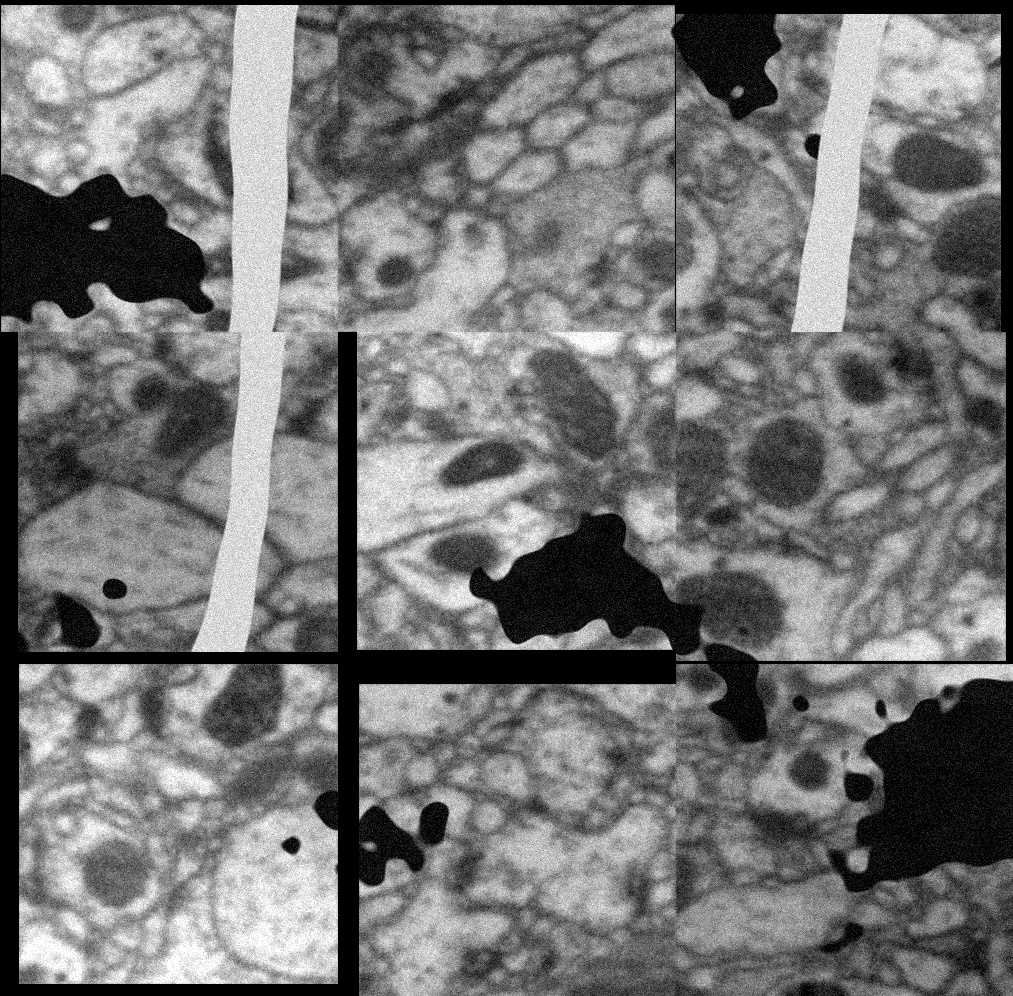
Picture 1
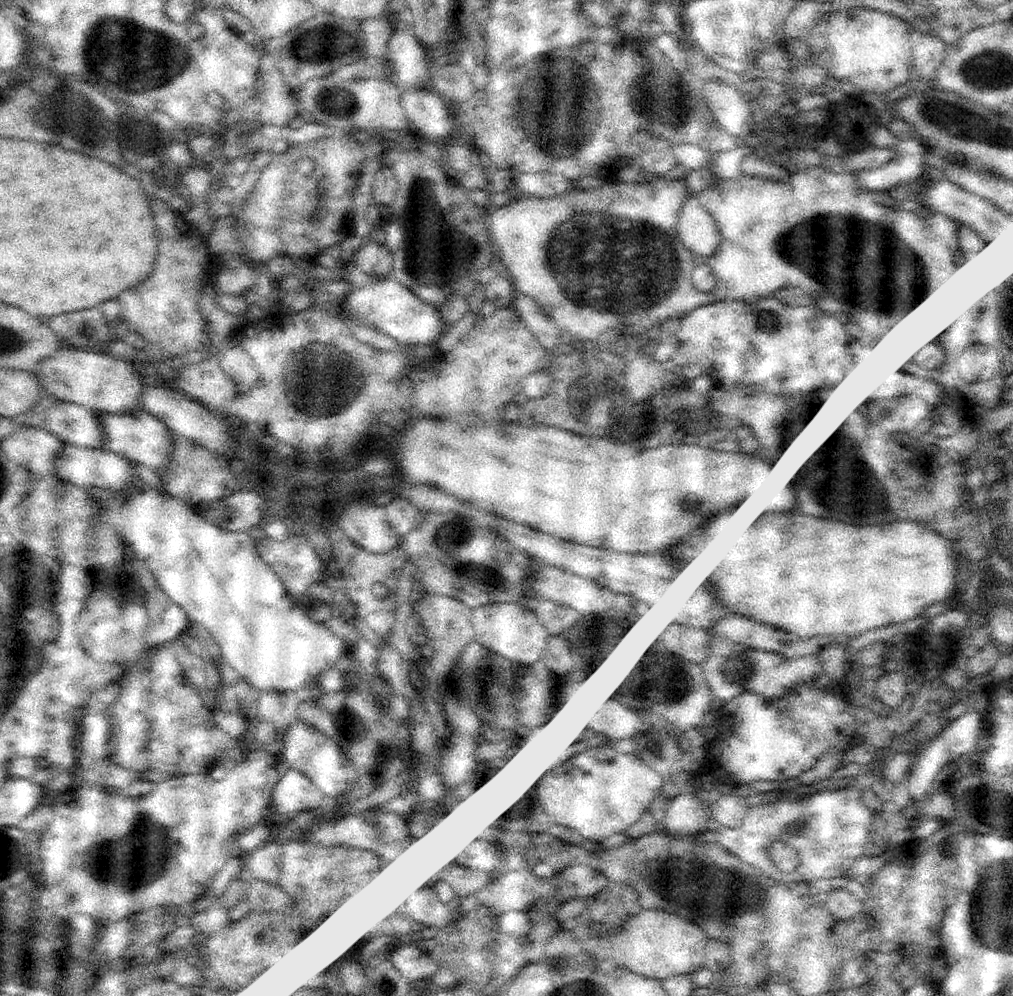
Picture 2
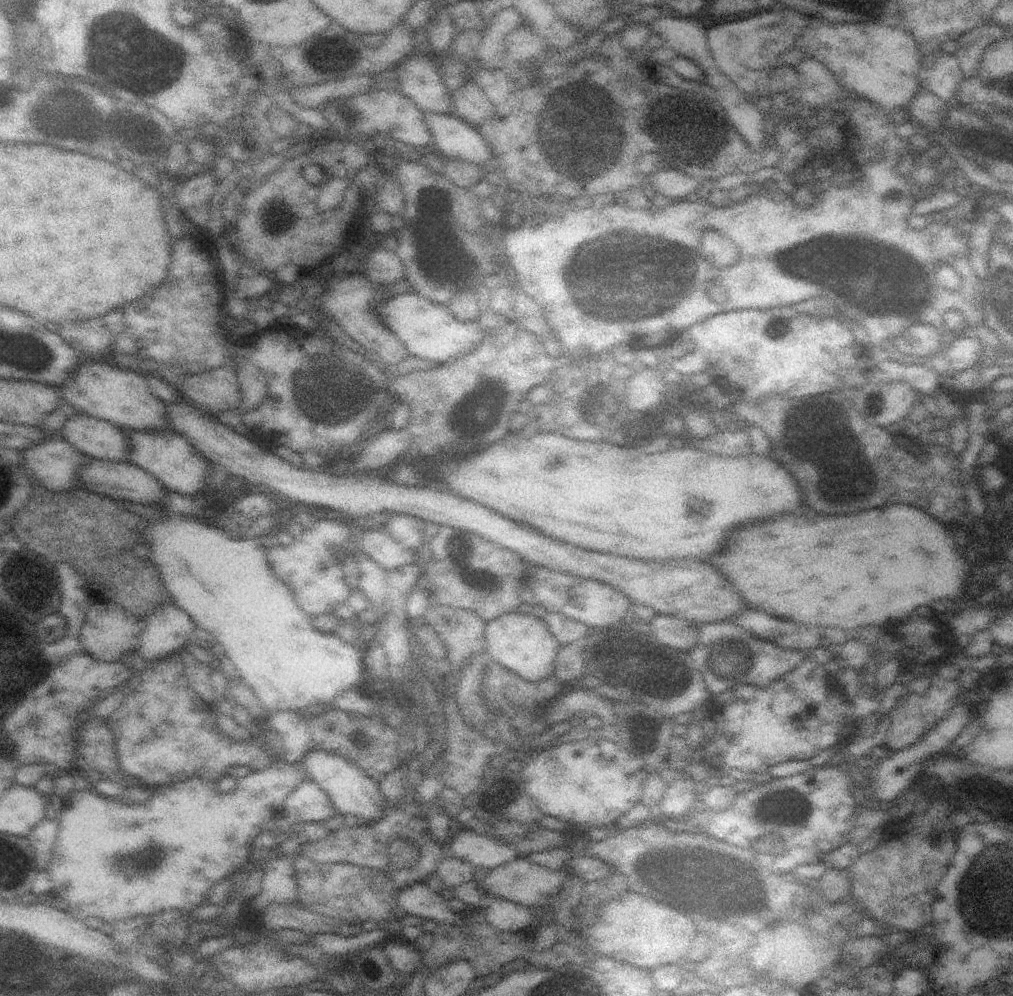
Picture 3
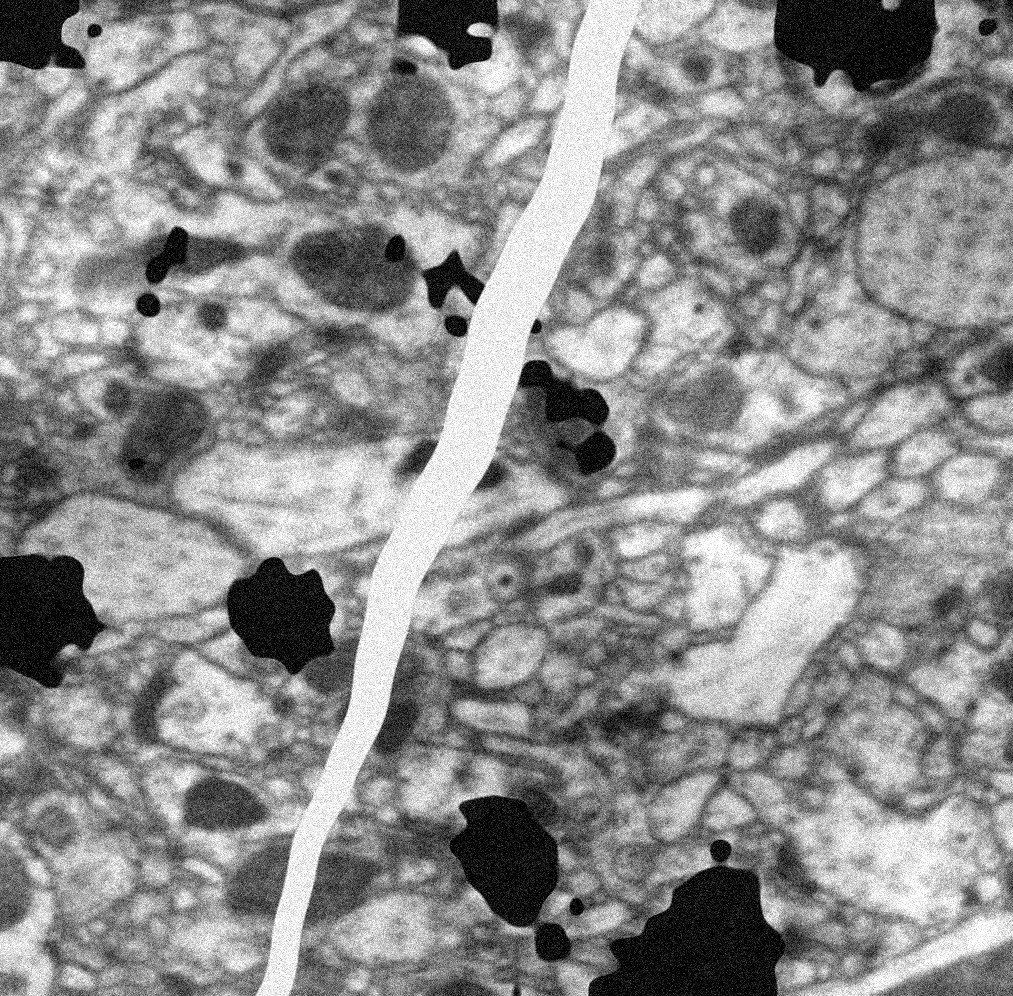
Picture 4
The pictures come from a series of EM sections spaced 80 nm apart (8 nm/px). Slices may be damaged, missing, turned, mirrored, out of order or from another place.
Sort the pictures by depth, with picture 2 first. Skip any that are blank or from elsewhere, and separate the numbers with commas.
2, 3, 4, 1

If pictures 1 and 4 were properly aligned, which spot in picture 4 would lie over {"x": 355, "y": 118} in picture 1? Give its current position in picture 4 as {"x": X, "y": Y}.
{"x": 693, "y": 452}

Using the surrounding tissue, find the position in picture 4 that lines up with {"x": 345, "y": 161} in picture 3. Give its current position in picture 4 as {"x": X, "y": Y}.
{"x": 689, "y": 169}

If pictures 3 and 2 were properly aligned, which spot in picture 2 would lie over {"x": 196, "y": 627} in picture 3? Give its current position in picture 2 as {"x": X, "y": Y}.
{"x": 188, "y": 619}

